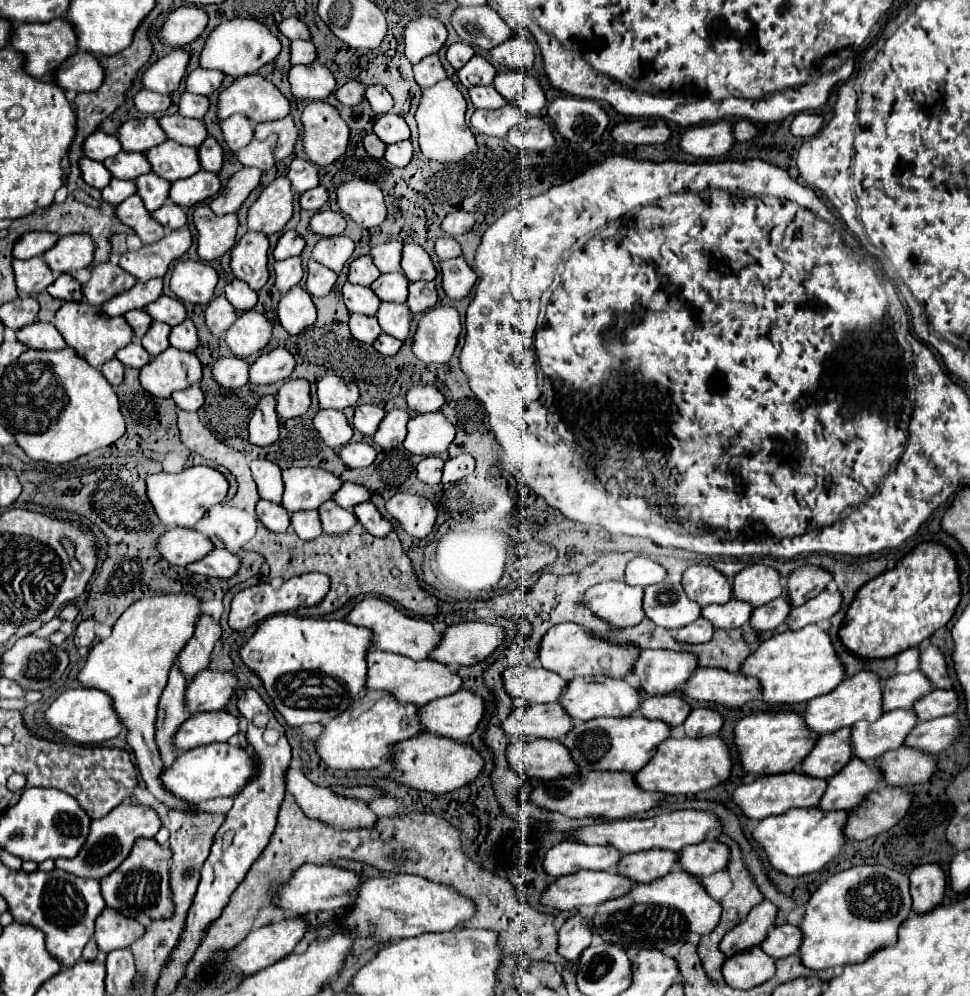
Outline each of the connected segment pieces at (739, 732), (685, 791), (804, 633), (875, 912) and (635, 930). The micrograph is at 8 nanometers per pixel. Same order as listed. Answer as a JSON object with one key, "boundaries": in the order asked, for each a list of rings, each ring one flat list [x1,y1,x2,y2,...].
{"boundaries":[[[791,711,753,713,741,719,733,729,741,769,749,775,777,775,795,771,805,759,805,755,813,749,815,737,817,735,809,735,809,731,801,727,801,715]],[[683,725,671,730,669,739,665,739,651,761,635,775,635,783,643,791,663,793,663,795,695,795,699,791,707,791,721,781,725,781,731,773,729,749,721,741,721,737,713,739,689,739,685,735]],[[809,625,801,631,785,631,763,641,755,653,751,653,741,669,745,677,755,677,761,683,761,699,773,709,807,703,813,697,825,695,843,681,843,665,835,657,829,635,817,627]],[[859,865,831,875,805,905,805,917,799,925,803,931,801,963,813,971,863,963,873,951,897,941,897,929,909,913,909,877,899,871,883,865]],[[673,869,651,883,637,883,619,899,601,903,593,915,593,933,599,933,605,943,613,943,623,949,665,949,667,945,685,943,689,933,705,935,713,931,719,917,719,901,707,895,699,879]]]}

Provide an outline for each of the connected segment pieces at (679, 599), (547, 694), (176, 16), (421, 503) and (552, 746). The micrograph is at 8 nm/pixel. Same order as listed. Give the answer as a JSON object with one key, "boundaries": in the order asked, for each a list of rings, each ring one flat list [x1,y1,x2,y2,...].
{"boundaries":[[[667,581,645,587,643,611,657,627,669,631,687,627,701,615,701,607,685,595,683,587]],[[515,665,503,671,503,689,523,703,555,703,565,679,533,665]],[[185,5,171,11,165,23,157,29,157,39,169,47,185,47,195,41,207,25,207,13,199,7]],[[397,493,385,503,387,513,401,523,403,531,413,537,427,537,435,525,437,511,433,503,419,495,409,493]],[[521,739,505,749,507,763,513,771,529,779,559,779,575,775,577,765,569,759,569,751,559,741]]]}

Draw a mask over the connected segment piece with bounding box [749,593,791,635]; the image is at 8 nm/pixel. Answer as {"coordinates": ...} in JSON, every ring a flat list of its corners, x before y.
{"coordinates":[[783,593,781,599,775,599,773,603,767,603,765,607,753,609,751,619,749,619,749,627,753,631,757,631,759,635,767,633,767,631,773,631,785,621,789,611,791,611,789,599,785,599,785,593]]}

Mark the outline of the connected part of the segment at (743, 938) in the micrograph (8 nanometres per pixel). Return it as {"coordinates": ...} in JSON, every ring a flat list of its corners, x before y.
{"coordinates":[[763,901,753,907,751,913,739,925,725,933,725,937,721,939,721,953,725,957,731,957,749,947,759,945,765,939,767,931,773,927,775,915,777,907,771,901]]}

